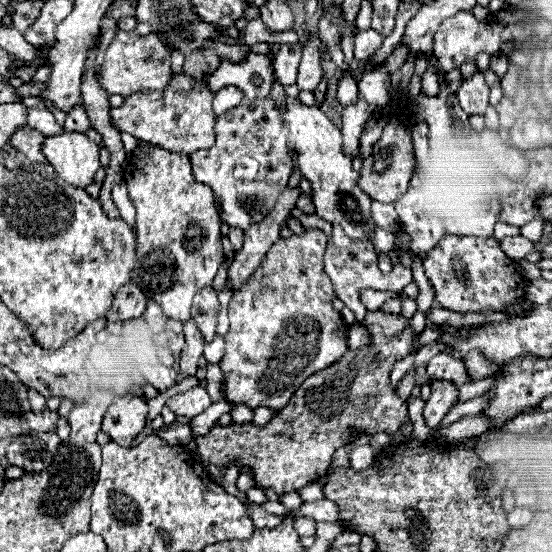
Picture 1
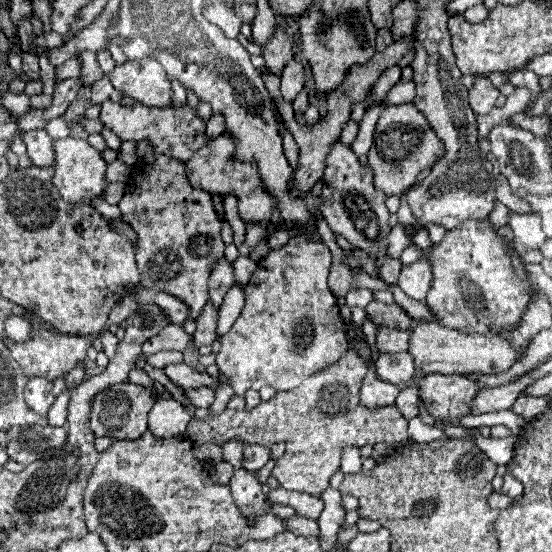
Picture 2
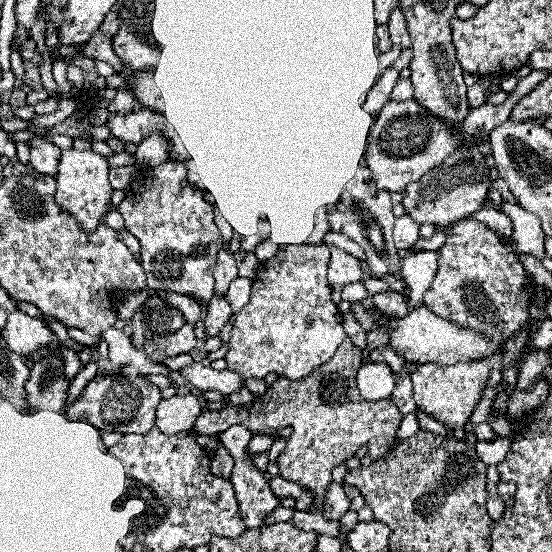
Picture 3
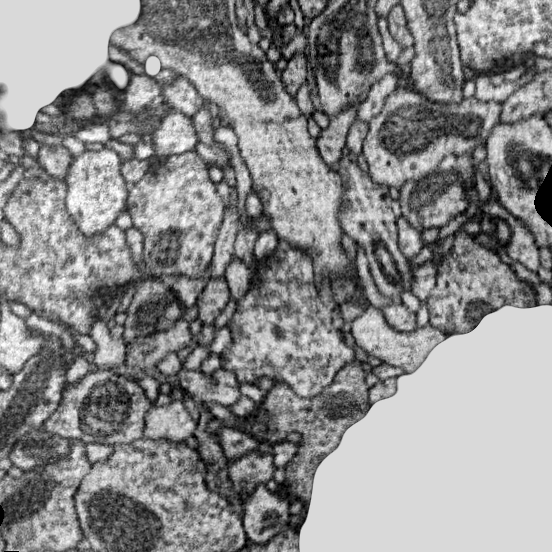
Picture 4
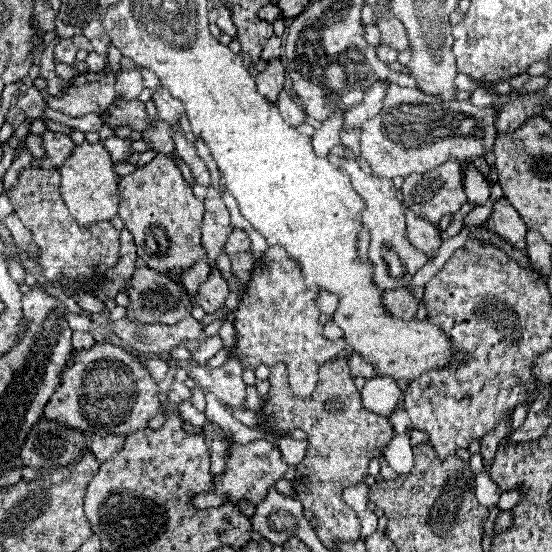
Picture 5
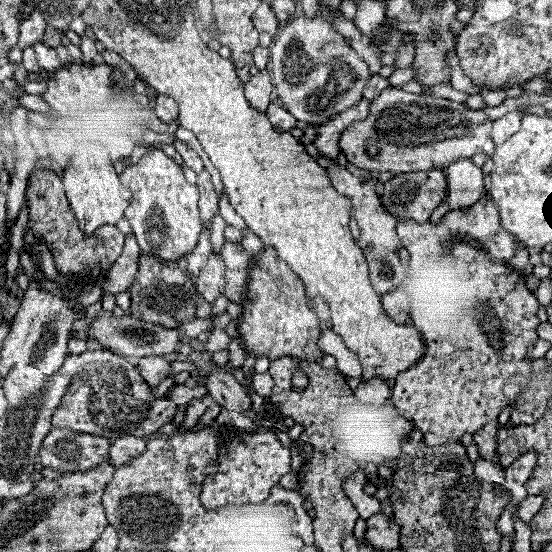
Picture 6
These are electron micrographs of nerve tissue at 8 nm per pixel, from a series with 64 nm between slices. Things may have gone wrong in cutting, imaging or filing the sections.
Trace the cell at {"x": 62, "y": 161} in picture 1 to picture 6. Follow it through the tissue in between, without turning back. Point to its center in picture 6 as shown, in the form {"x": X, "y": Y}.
{"x": 93, "y": 184}

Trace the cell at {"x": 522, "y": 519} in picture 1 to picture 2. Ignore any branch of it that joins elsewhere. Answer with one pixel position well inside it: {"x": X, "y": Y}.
{"x": 512, "y": 488}

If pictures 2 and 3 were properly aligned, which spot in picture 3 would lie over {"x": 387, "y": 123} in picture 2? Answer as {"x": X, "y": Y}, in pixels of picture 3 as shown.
{"x": 388, "y": 123}

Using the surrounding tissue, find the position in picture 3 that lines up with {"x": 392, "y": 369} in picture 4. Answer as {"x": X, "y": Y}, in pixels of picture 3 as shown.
{"x": 384, "y": 352}

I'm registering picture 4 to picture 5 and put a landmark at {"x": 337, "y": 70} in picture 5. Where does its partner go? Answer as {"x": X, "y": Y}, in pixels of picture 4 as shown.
{"x": 350, "y": 72}

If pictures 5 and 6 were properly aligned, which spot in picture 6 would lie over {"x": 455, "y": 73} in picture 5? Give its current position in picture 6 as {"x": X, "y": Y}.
{"x": 458, "y": 78}

